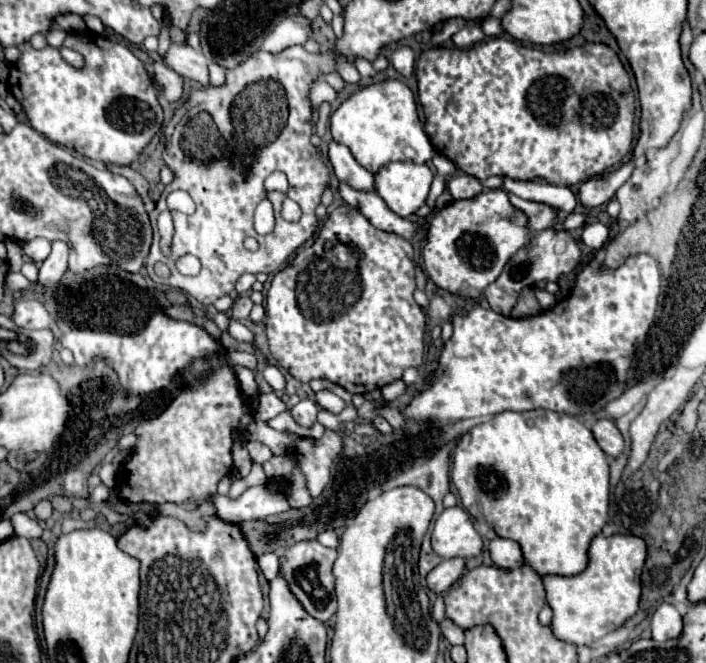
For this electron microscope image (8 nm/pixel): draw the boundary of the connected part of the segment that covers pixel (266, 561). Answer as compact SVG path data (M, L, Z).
M266 553L258 559L260 571L264 573L266 581L272 581L278 575L278 555L276 553Z

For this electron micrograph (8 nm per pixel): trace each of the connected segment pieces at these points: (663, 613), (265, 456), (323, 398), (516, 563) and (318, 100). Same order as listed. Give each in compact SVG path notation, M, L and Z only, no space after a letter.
M662 603L652 617L652 639L666 641L676 639L682 633L682 617L674 605Z
M250 441L248 443L248 451L250 451L252 461L256 461L256 463L266 463L272 457L270 447L266 447L264 443L258 443L258 441Z
M318 391L318 393L316 393L316 401L318 401L320 407L324 407L326 411L336 413L336 415L344 409L342 399L340 399L338 395L334 395L332 391Z
M496 537L490 541L490 557L494 561L496 567L502 567L502 569L518 569L524 565L524 557L522 557L522 551L520 551L520 545L512 539L502 539L502 537Z
M324 81L314 83L314 85L312 85L312 89L310 89L310 101L312 101L312 105L314 105L314 107L319 107L324 101L334 101L336 97L337 92L334 91L330 85L326 85Z

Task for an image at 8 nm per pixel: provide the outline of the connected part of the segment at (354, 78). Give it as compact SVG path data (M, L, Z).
M344 59L338 61L338 71L346 83L360 83L360 73L356 71L354 65L348 65Z

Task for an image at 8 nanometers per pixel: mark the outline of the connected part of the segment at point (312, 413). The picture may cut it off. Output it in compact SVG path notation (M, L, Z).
M302 399L298 405L294 405L290 409L290 415L294 417L294 421L302 427L312 427L316 423L316 415L318 415L318 407L314 401L310 399Z

